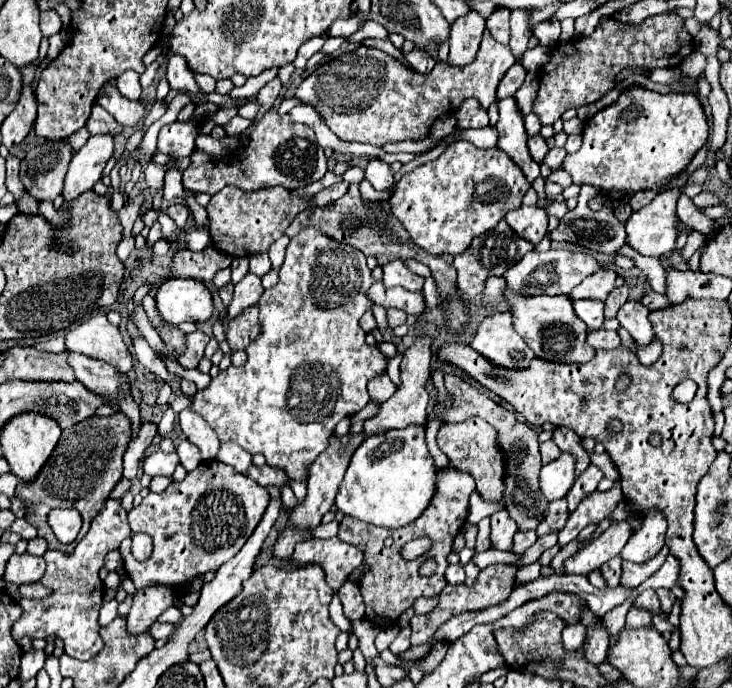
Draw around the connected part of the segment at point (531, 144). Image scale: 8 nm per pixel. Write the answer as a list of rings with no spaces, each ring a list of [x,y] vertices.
[[[537,134],[537,136],[533,136],[533,138],[529,138],[529,142],[527,142],[527,148],[529,148],[529,154],[531,154],[531,158],[537,162],[537,164],[543,164],[543,158],[545,158],[545,154],[547,154],[547,144],[545,144],[545,140]]]

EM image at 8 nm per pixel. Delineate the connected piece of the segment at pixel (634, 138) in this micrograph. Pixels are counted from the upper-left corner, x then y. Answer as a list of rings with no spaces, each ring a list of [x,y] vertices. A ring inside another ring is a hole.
[[[631,86],[617,102],[585,122],[583,146],[565,156],[563,170],[573,176],[575,184],[591,184],[601,192],[659,192],[691,164],[693,156],[705,146],[707,134],[709,126],[697,96],[657,94],[641,86]]]

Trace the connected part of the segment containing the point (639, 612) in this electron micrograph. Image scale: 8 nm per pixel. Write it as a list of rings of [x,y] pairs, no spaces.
[[[631,608],[627,614],[627,626],[639,628],[639,626],[651,626],[651,616],[643,608]]]

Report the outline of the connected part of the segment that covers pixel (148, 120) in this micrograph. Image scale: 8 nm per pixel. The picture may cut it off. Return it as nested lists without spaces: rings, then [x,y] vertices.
[[[155,98],[155,102],[153,102],[153,106],[151,106],[151,110],[149,110],[149,114],[143,118],[143,126],[141,126],[141,128],[147,130],[153,122],[157,122],[157,120],[165,114],[165,110],[167,110],[167,102]]]

